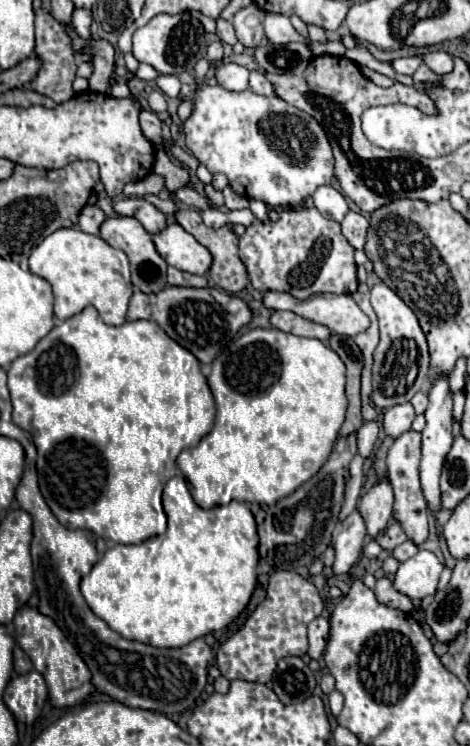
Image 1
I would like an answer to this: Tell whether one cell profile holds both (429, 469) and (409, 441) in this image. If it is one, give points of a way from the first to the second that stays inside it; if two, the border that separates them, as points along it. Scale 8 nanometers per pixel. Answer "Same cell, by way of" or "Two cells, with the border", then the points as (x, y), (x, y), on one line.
Two cells, with the border (421, 432), (421, 491), (423, 491), (424, 493), (425, 501), (428, 507), (428, 512), (430, 512), (431, 514)

